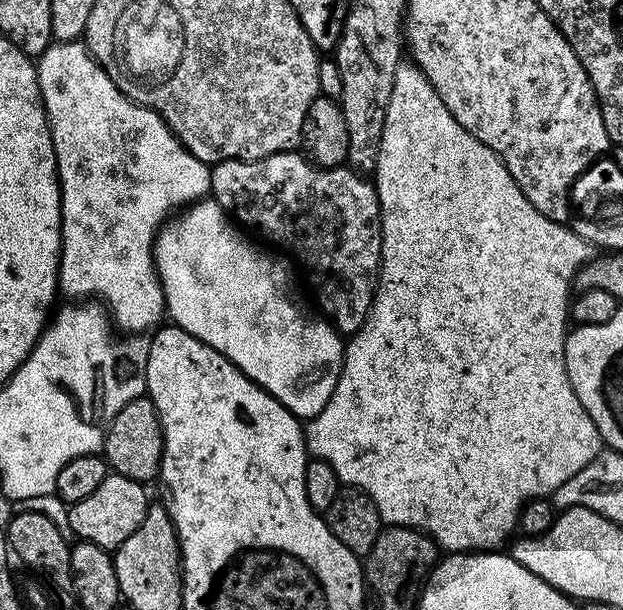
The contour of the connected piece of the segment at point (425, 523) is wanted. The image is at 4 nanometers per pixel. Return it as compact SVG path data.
M411 62L400 63L394 74L394 90L390 90L390 106L386 106L386 122L382 126L382 146L378 150L374 183L380 203L380 229L382 230L380 277L376 283L376 293L372 299L366 322L345 343L344 365L340 371L338 386L334 386L334 394L330 394L330 402L326 402L326 406L322 406L319 414L307 421L304 428L304 443L315 459L325 460L334 470L334 474L338 474L341 485L351 486L353 489L364 492L376 503L378 514L385 525L398 528L419 528L420 531L427 532L437 545L448 554L467 554L481 550L499 549L500 543L504 539L507 541L513 535L512 531L514 533L517 531L520 523L520 512L529 500L551 497L552 493L558 490L558 486L562 486L562 482L570 482L570 478L574 478L574 474L578 474L578 470L582 470L582 466L594 462L594 458L602 451L598 426L594 426L590 414L586 414L582 402L578 402L578 394L574 394L574 386L570 386L570 378L566 374L566 358L564 357L564 340L570 331L570 297L574 292L576 271L593 259L593 249L585 240L578 238L578 234L567 223L546 218L546 214L538 214L538 210L534 210L534 206L530 206L530 198L526 198L526 194L522 194L518 182L514 182L510 170L506 170L501 156L494 154L494 150L490 150L490 146L478 142L478 138L474 138L474 134L470 134L462 126L458 126L458 118L454 118L454 114L450 114L450 110L446 110L446 102L442 102L442 98L438 98L438 90L434 90L434 86L430 86L426 74L422 74L422 70Z

